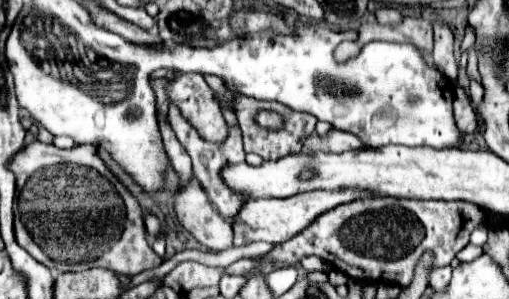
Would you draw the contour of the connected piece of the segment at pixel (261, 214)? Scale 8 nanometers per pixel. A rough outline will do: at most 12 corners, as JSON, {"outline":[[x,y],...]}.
{"outline":[[370,191],[252,199],[230,221],[234,247],[284,243],[320,213]]}

